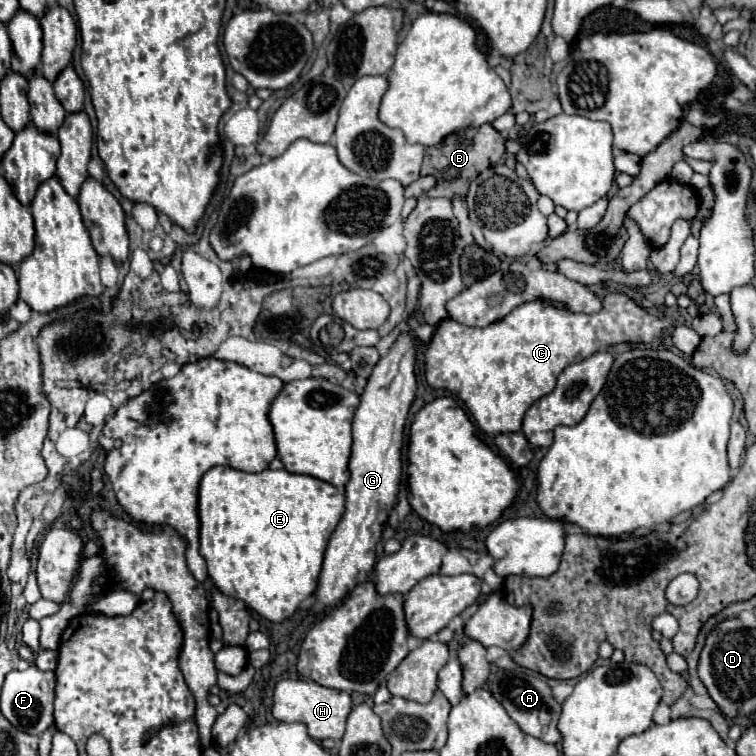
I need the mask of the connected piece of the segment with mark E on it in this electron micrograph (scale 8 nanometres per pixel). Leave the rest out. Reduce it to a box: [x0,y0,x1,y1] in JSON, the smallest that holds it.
[198,467,344,621]

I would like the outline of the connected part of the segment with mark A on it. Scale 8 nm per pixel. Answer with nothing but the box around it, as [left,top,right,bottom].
[488,669,562,743]

